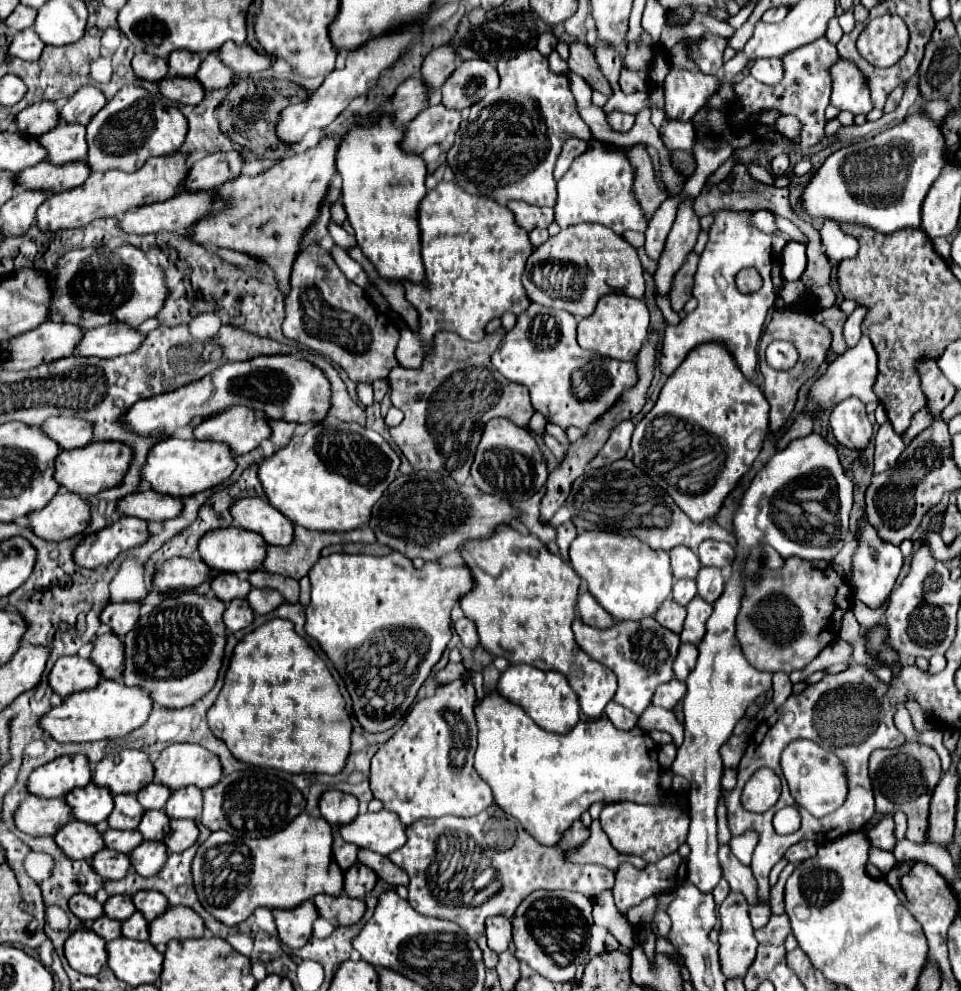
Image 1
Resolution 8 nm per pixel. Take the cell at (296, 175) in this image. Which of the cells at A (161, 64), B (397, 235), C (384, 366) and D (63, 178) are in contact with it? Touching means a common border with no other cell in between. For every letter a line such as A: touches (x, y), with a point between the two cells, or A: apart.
A: apart
B: touches (337, 151)
C: touches (291, 267)
D: apart

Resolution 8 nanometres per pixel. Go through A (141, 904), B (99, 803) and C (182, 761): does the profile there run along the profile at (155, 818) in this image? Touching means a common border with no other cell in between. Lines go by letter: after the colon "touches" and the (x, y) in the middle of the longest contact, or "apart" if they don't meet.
A: apart
B: apart
C: apart

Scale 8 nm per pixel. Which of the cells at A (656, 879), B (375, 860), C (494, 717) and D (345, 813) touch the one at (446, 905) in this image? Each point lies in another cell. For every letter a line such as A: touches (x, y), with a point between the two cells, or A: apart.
A: touches (614, 879)
B: touches (401, 868)
C: touches (521, 824)
D: apart

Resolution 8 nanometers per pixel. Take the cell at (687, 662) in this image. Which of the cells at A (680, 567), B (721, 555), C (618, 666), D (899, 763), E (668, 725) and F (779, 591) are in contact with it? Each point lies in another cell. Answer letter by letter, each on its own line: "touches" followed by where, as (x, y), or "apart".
A: apart
B: apart
C: touches (674, 660)
D: apart
E: apart
F: apart

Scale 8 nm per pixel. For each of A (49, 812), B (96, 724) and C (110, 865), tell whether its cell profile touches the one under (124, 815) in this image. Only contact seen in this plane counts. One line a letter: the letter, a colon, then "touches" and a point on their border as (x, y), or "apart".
A: apart
B: apart
C: apart

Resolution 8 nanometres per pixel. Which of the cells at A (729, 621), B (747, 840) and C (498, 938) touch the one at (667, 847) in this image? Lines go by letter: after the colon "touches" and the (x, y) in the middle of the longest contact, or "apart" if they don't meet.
A: touches (689, 825)
B: apart
C: apart

